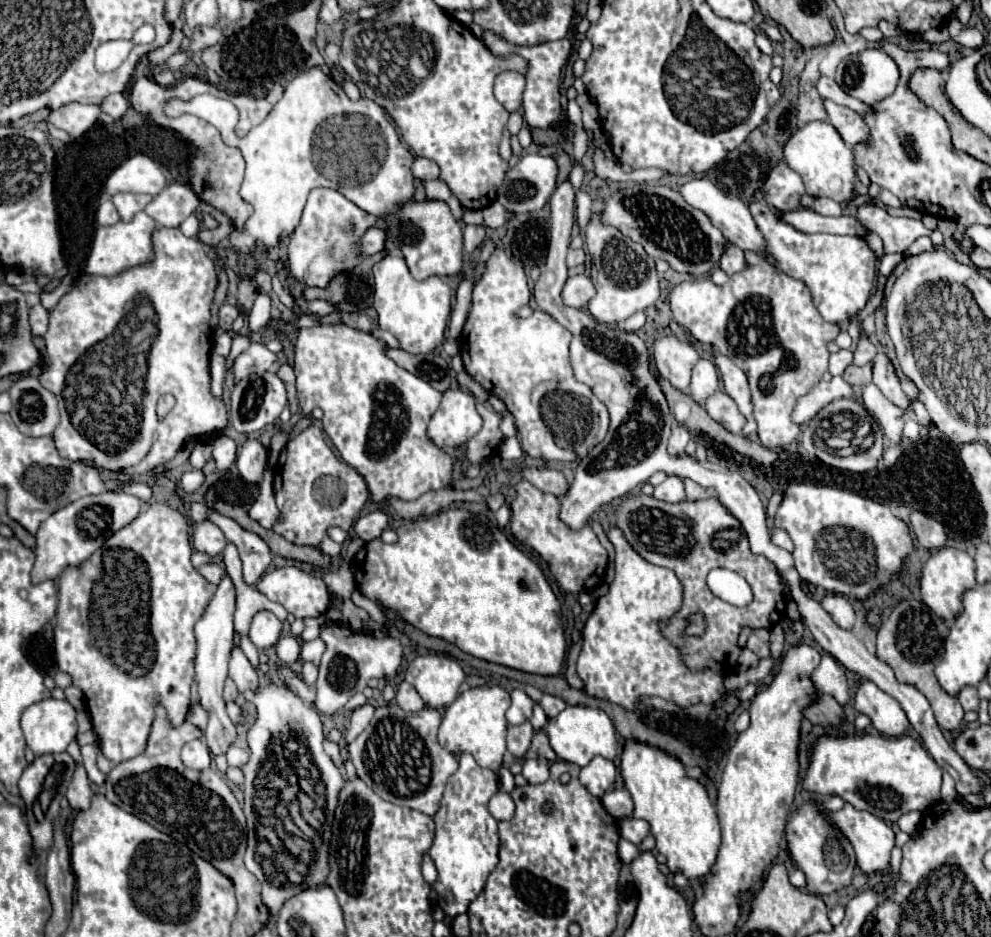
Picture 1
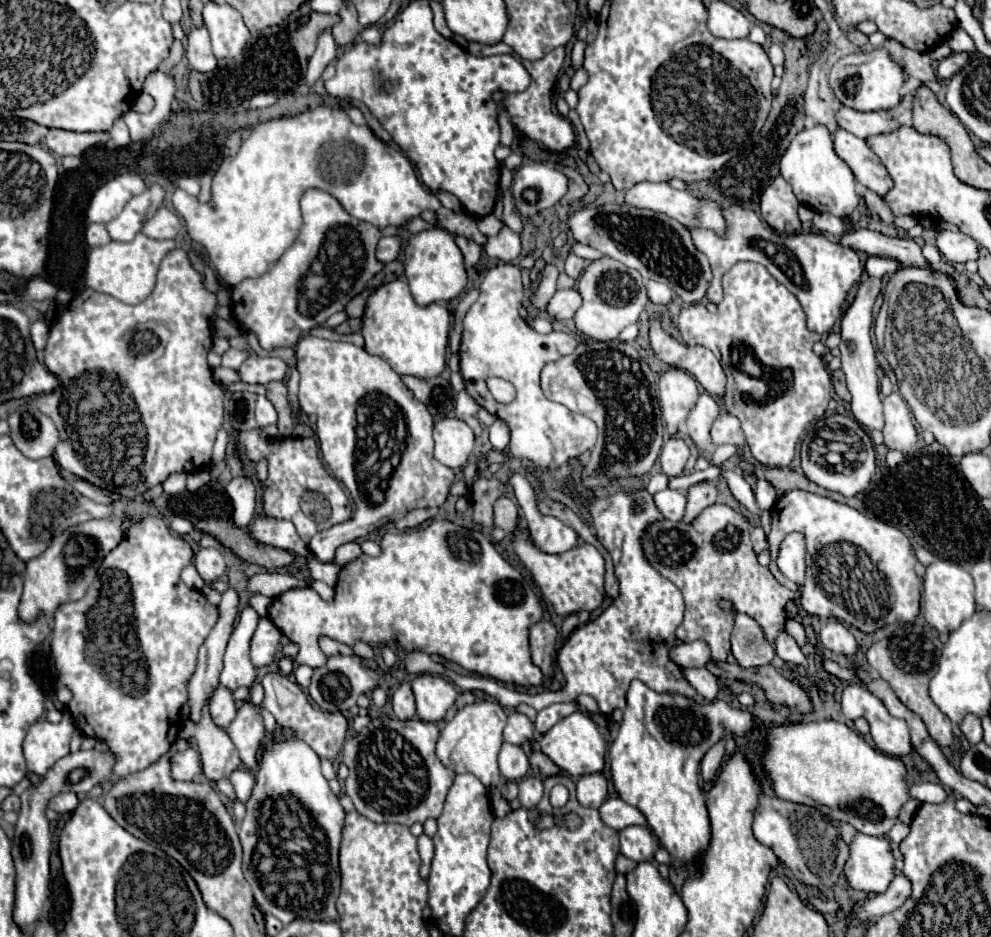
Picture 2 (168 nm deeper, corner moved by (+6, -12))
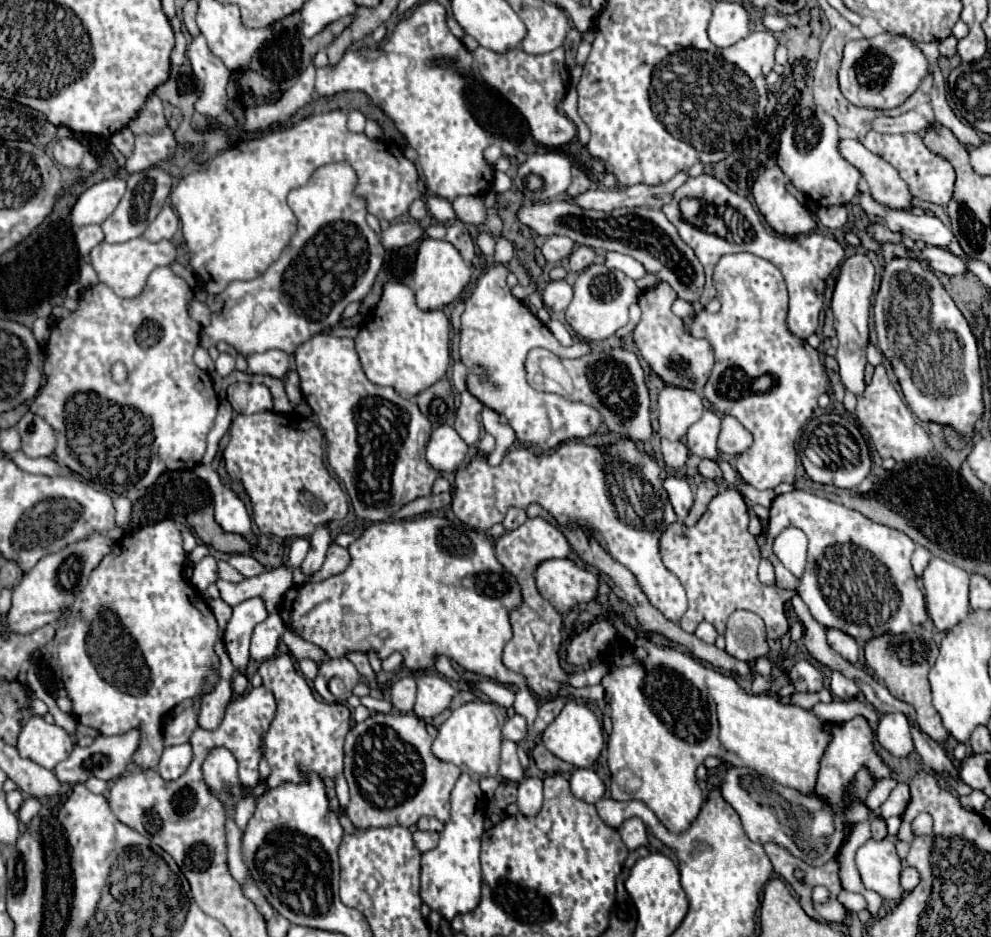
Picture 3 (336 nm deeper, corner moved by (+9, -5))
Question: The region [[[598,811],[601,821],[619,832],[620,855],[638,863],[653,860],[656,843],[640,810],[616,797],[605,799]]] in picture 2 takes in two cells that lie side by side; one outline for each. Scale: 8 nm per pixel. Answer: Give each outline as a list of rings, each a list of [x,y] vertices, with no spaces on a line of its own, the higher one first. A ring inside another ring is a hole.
[[[619,797],[605,799],[598,811],[601,821],[617,832],[634,825],[648,827],[644,814]]]
[[[628,826],[620,830],[619,836],[620,855],[638,863],[653,860],[657,847],[649,827]]]

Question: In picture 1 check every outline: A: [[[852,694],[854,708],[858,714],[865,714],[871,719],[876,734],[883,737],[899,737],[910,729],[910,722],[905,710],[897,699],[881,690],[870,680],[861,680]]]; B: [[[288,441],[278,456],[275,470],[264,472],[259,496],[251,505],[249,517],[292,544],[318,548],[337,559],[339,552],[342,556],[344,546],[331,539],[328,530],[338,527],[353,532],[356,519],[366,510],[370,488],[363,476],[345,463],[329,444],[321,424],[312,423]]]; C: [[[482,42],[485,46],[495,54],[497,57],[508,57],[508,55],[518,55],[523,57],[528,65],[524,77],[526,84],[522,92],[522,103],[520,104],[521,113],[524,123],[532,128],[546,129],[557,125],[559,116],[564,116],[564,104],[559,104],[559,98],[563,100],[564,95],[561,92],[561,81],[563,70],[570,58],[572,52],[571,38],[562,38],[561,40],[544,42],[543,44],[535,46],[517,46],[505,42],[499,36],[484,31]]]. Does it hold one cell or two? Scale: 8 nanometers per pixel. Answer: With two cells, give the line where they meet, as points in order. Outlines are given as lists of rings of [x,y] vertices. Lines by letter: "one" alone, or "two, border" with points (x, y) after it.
A: one
B: two, border (274, 470), (272, 488), (279, 516), (272, 528)
C: one

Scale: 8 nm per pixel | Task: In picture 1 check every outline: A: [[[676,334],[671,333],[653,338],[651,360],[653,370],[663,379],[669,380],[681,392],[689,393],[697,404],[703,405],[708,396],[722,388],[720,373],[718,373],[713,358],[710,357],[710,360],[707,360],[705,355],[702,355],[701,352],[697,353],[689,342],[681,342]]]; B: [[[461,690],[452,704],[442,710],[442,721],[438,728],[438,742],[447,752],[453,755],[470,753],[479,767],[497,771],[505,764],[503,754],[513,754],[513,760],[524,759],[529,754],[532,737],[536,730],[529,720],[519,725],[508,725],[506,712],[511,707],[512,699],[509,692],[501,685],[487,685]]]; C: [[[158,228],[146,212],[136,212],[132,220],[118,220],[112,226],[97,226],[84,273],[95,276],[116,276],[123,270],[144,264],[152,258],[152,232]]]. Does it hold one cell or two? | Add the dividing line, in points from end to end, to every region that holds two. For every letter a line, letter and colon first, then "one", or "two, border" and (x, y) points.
A: two, border (702, 355), (691, 368), (688, 392)
B: two, border (508, 725), (505, 734), (507, 753)
C: one

